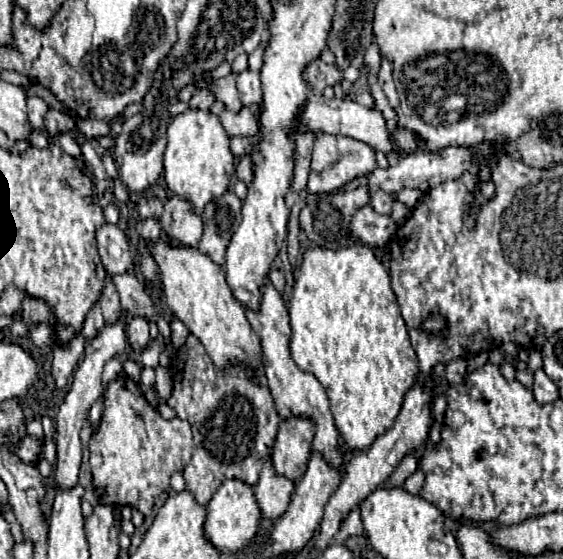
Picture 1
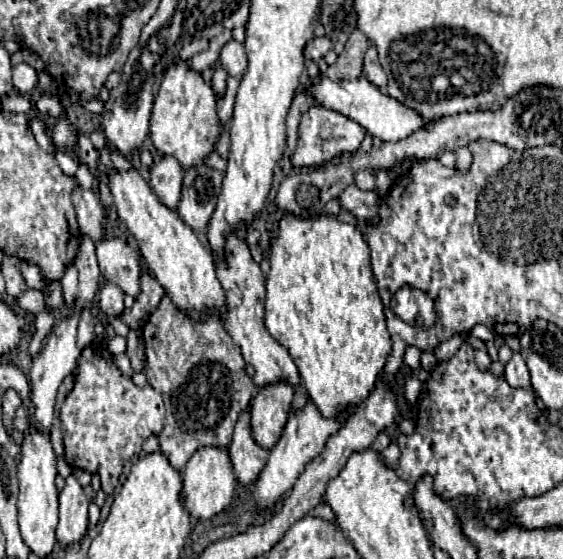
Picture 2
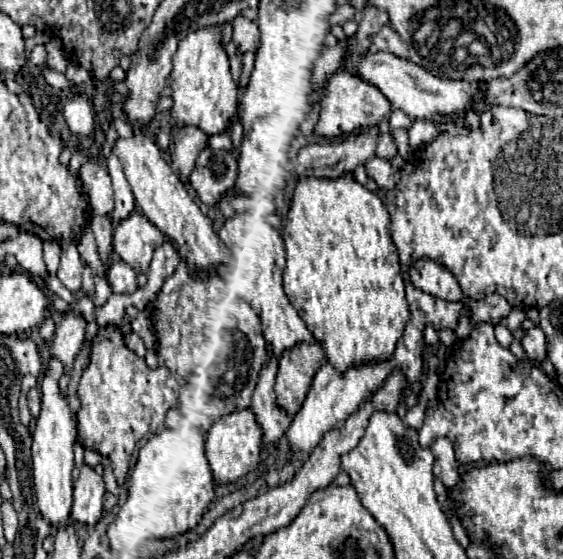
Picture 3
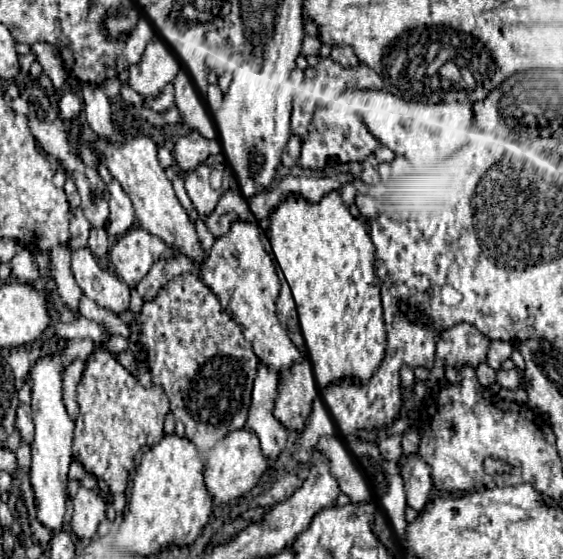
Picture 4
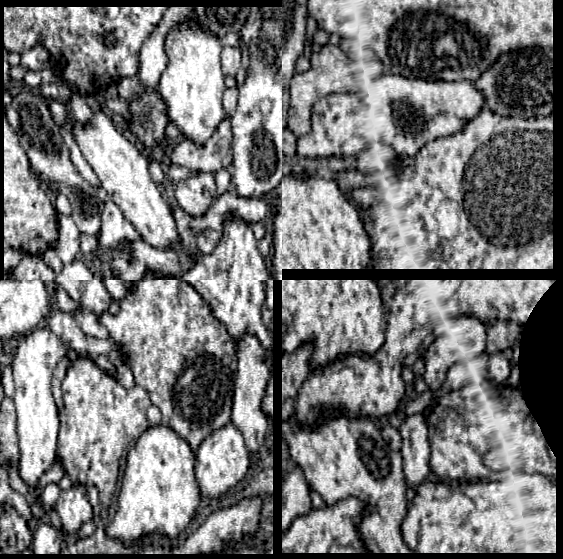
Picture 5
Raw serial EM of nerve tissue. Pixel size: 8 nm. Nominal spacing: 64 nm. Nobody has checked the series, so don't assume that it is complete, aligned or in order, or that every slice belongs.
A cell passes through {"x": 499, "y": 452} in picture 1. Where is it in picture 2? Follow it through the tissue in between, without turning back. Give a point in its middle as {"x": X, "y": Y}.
{"x": 477, "y": 437}

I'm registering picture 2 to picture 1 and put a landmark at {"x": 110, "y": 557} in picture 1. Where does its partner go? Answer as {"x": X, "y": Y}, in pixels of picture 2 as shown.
{"x": 77, "y": 524}

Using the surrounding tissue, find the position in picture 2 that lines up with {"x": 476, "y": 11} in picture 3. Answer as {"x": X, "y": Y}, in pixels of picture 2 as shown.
{"x": 457, "y": 39}

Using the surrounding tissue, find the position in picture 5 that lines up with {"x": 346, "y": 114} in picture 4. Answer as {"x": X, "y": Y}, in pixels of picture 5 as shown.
{"x": 341, "y": 104}

